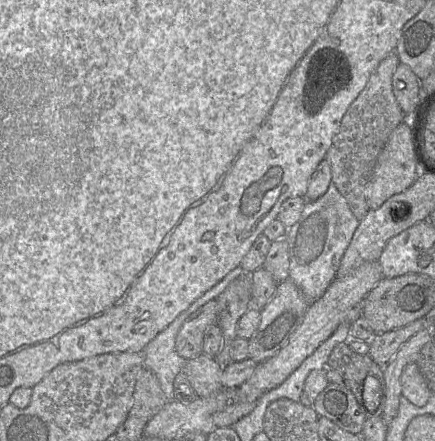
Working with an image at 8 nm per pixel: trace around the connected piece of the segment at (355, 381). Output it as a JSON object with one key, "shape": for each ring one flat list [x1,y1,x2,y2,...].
{"shape":[[342,342,334,347,327,368,333,368,342,373,344,385,355,395,363,405,363,390,365,381,373,383,377,380,381,389,381,402,375,412,367,411,366,419,370,416,381,416,384,410,384,373,383,366,377,365,369,354,358,354,351,349,348,342]]}

